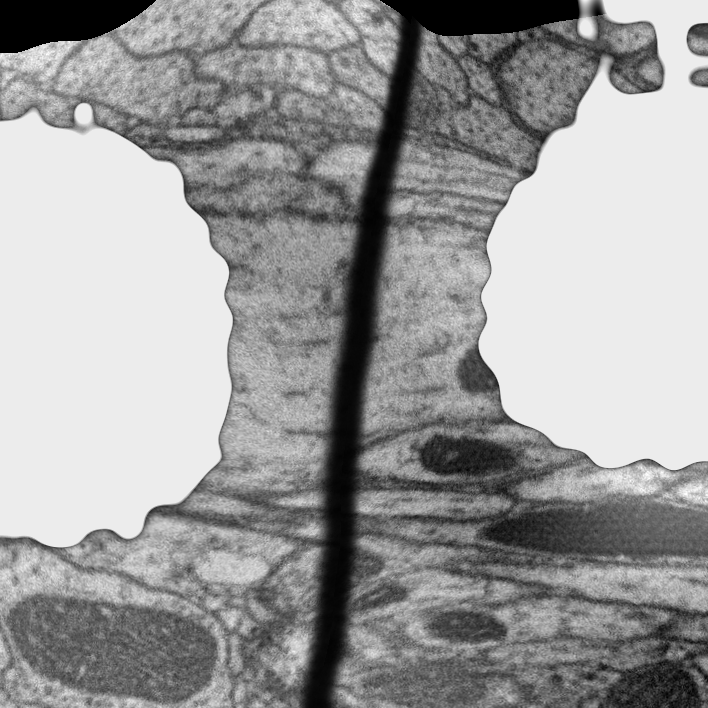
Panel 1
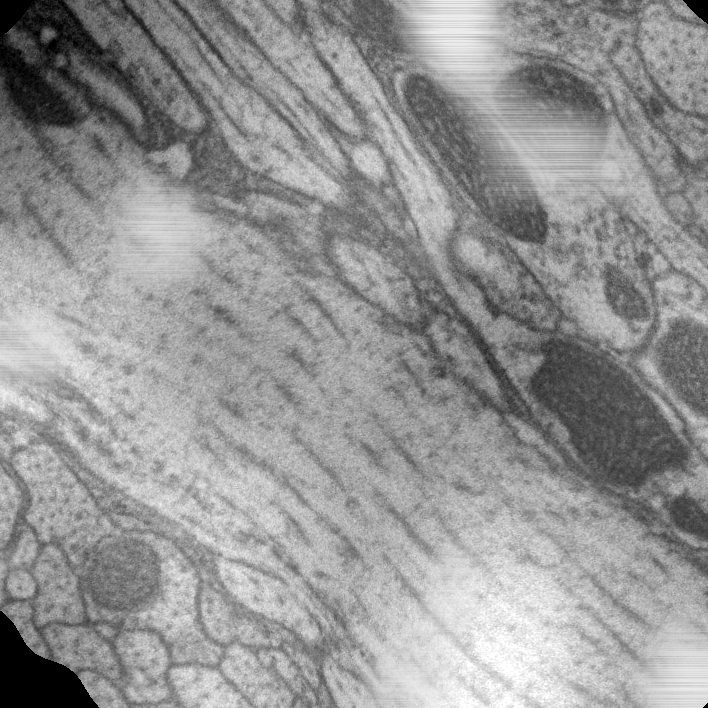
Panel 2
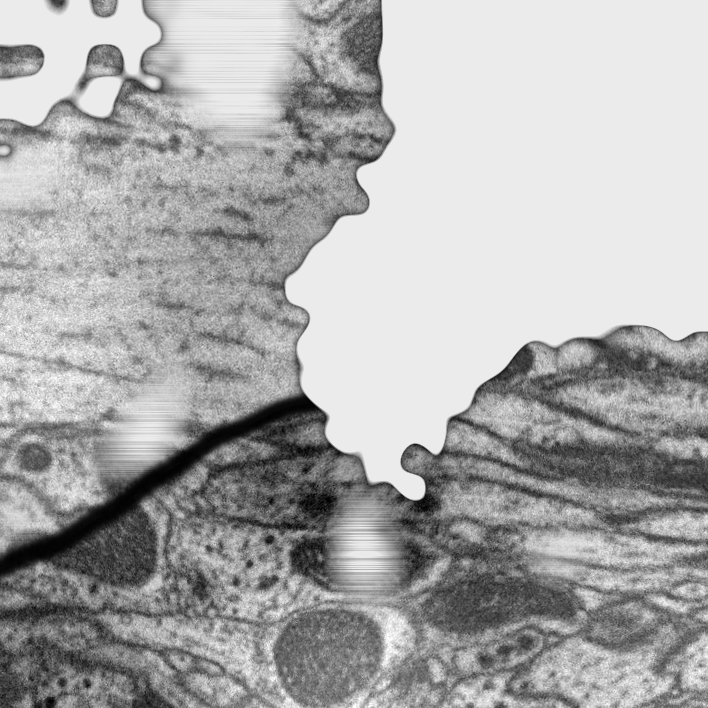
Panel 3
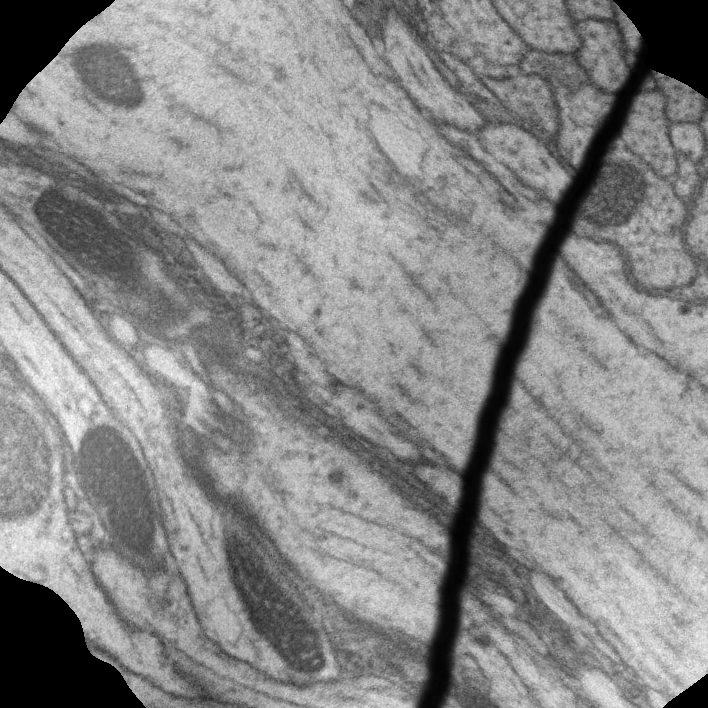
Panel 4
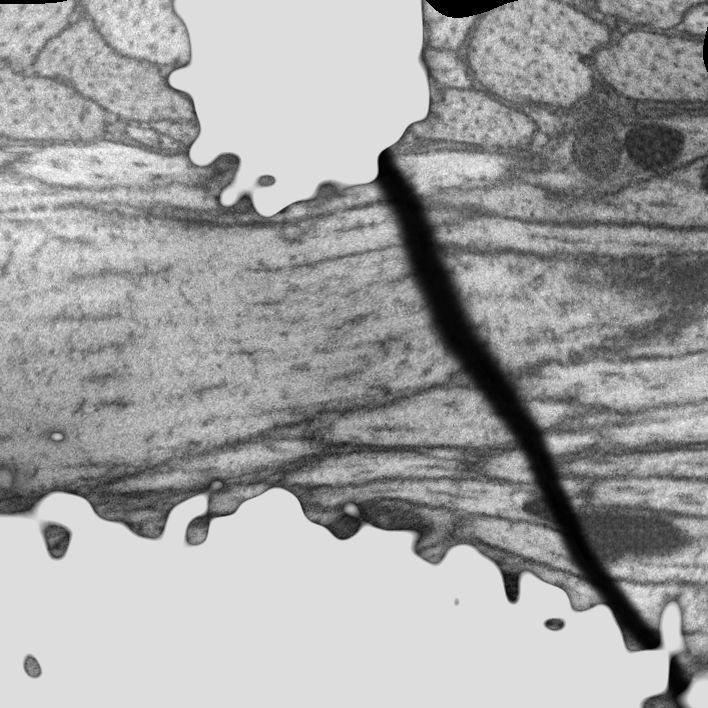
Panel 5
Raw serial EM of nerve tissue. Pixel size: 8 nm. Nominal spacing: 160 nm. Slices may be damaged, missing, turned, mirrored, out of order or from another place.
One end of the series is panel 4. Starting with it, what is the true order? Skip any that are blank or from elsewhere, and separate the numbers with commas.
4, 2, 3, 1, 5

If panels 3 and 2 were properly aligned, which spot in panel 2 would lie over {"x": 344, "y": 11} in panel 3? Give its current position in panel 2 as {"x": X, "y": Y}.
{"x": 119, "y": 612}

